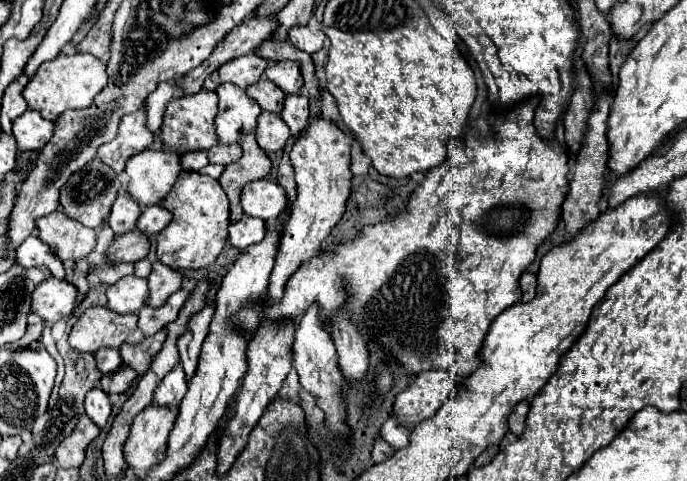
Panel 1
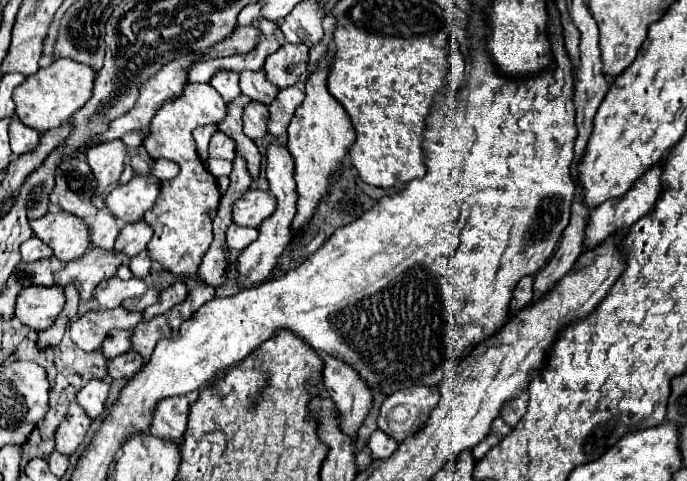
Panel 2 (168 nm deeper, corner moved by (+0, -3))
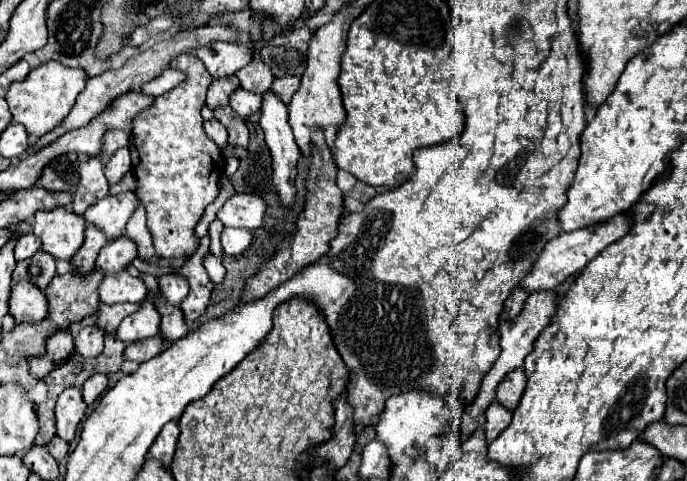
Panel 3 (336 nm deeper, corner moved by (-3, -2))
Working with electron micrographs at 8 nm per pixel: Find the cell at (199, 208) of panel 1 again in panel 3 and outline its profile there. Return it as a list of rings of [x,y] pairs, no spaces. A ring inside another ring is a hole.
[[[190,53],[178,55],[170,67],[186,73],[186,79],[172,91],[158,95],[146,111],[134,117],[130,155],[136,177],[134,193],[146,207],[156,255],[180,259],[194,255],[198,249],[194,227],[220,191],[218,183],[224,175],[226,159],[202,129],[200,109],[206,103],[206,91],[212,75],[206,71],[204,63]]]

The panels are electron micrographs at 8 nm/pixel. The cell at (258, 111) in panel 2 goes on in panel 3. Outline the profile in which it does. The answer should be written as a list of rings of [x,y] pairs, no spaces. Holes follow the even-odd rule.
[[[238,87],[234,91],[234,95],[230,95],[230,107],[242,117],[246,119],[250,113],[256,113],[262,105],[262,95],[258,93],[252,93],[252,91],[246,91],[242,87]]]

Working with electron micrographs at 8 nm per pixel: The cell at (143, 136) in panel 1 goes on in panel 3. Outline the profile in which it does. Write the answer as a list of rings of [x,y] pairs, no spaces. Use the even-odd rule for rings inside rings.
[[[98,157],[78,163],[78,185],[74,191],[72,209],[76,215],[82,215],[86,207],[94,205],[98,199],[108,195],[108,181],[104,177],[104,165]]]

